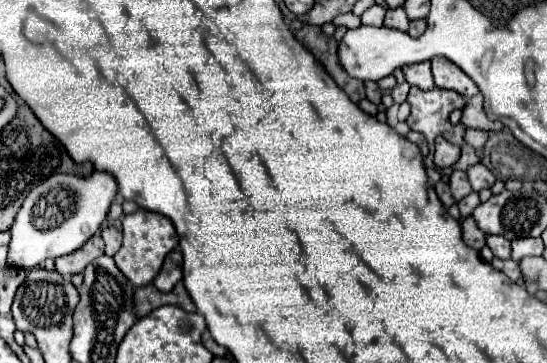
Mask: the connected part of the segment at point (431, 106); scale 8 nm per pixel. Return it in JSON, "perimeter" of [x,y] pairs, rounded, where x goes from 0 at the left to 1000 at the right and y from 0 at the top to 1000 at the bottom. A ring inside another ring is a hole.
{"perimeter":[[[751,237],[751,248],[748,248],[748,264],[744,264],[744,281],[748,281],[748,292],[751,292],[751,314],[748,314],[748,325],[744,325],[744,342],[748,342],[748,353],[751,358],[762,358],[762,364],[773,364],[777,369],[777,380],[781,380],[781,391],[784,391],[784,430],[777,435],[777,457],[792,457],[792,446],[788,446],[788,435],[792,435],[792,386],[795,386],[795,375],[810,375],[814,386],[821,386],[824,397],[835,397],[839,408],[843,408],[843,435],[832,446],[832,457],[824,457],[824,463],[846,463],[846,468],[854,468],[857,457],[839,457],[839,452],[872,452],[876,446],[876,435],[868,430],[868,413],[865,413],[865,402],[857,402],[854,391],[850,391],[850,347],[846,342],[824,342],[821,336],[821,314],[832,303],[832,298],[839,298],[839,287],[850,287],[850,275],[846,275],[846,264],[839,264],[835,253],[828,253],[828,248],[810,248],[810,242],[792,242],[792,248],[770,248],[770,242],[762,242],[762,237]]]}

